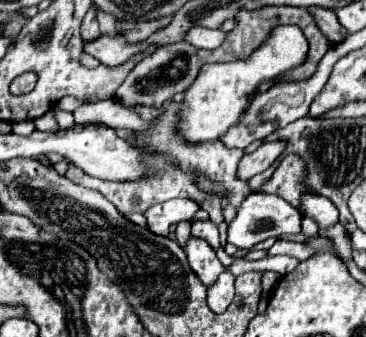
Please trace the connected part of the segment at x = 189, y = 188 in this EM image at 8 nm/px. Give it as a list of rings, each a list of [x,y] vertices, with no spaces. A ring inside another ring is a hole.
[[[170,102],[163,114],[159,114],[155,120],[155,126],[145,128],[145,130],[133,130],[131,140],[127,140],[127,144],[131,148],[135,148],[139,154],[143,154],[143,158],[147,158],[147,172],[145,178],[139,180],[131,180],[131,182],[109,182],[109,180],[99,180],[93,176],[87,176],[81,168],[77,166],[69,166],[67,170],[67,178],[71,178],[71,182],[91,188],[91,190],[99,190],[109,202],[115,202],[117,210],[121,214],[131,214],[131,212],[145,212],[149,206],[157,204],[157,202],[165,202],[169,198],[195,198],[201,209],[209,214],[209,219],[216,225],[224,221],[222,214],[222,204],[231,204],[233,208],[239,208],[241,202],[251,194],[251,186],[249,180],[241,180],[235,172],[239,166],[239,160],[243,158],[243,150],[241,148],[227,148],[223,146],[223,142],[204,142],[203,144],[189,144],[185,142],[179,134],[177,134],[177,110],[178,103]],[[197,176],[205,176],[209,182],[217,184],[221,188],[221,192],[205,192],[201,190],[195,180]],[[137,196],[139,204],[131,204],[131,198]]]

